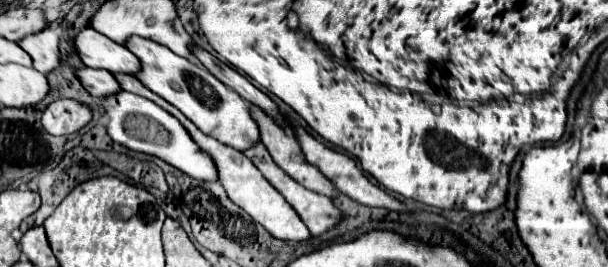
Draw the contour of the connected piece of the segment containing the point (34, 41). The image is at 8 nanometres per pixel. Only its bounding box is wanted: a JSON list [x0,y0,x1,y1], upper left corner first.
[18,29,60,73]

